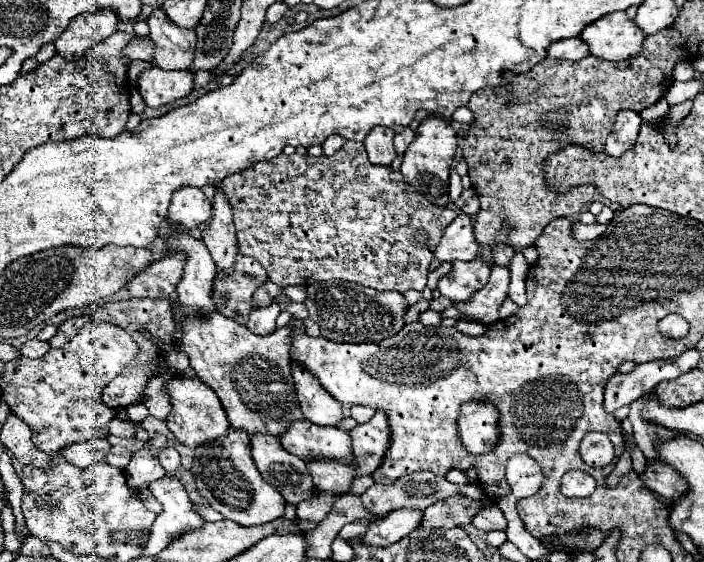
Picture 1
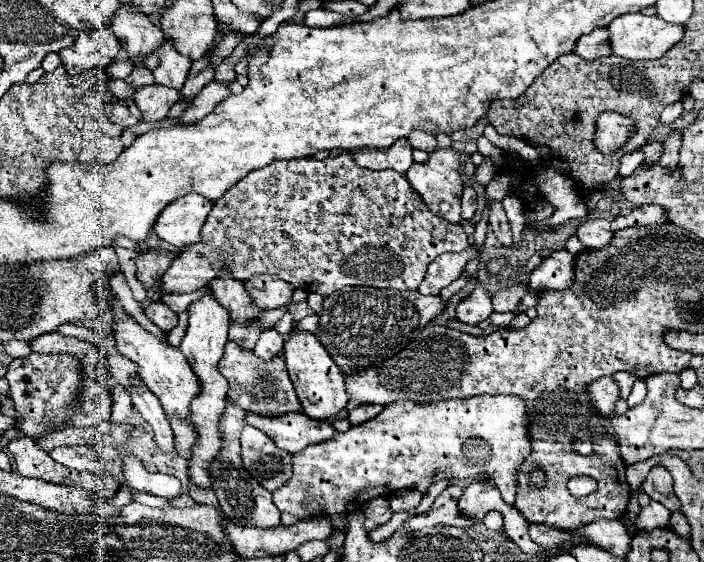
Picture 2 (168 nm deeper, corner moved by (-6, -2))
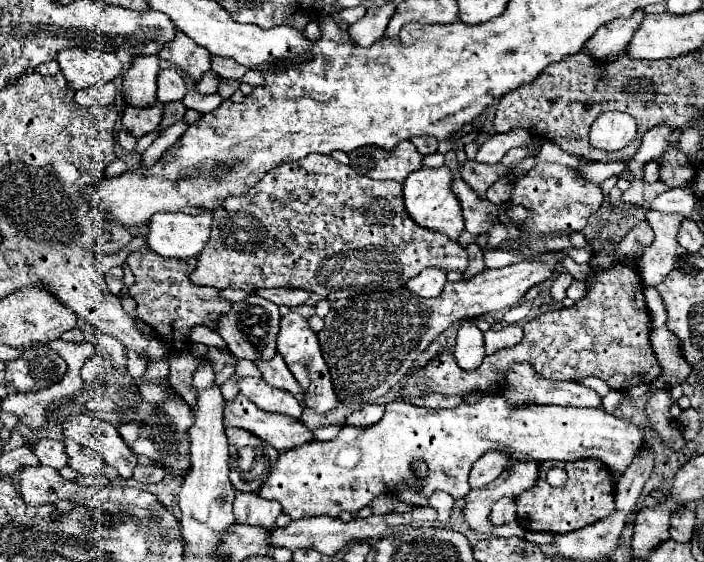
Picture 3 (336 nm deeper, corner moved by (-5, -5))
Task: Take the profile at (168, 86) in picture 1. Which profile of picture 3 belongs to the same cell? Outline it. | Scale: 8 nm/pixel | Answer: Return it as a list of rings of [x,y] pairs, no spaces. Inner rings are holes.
[[[155,103],[155,107],[151,107],[151,109],[125,107],[123,117],[121,117],[121,125],[125,131],[129,131],[133,137],[139,139],[159,127],[161,115],[163,115],[163,105],[159,105],[159,103]]]

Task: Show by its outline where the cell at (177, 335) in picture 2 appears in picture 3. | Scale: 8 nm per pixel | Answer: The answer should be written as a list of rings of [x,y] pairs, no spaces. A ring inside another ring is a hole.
[[[245,299],[239,303],[233,303],[231,313],[227,317],[219,319],[219,335],[225,339],[229,351],[237,359],[273,359],[275,357],[275,339],[279,333],[279,309],[275,303],[265,299]]]

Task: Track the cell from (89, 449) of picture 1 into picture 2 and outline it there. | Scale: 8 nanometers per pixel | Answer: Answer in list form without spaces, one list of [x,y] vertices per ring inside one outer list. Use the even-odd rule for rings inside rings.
[[[60,446],[60,448],[54,448],[50,456],[56,462],[74,470],[88,470],[92,474],[102,470],[102,462],[90,446]]]

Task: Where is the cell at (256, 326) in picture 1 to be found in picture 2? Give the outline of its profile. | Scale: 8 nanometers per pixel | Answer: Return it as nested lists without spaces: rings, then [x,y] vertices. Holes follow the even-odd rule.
[[[266,328],[266,330],[262,330],[260,340],[258,340],[258,344],[254,346],[256,354],[258,354],[260,358],[264,358],[264,360],[274,358],[276,354],[280,354],[282,348],[284,348],[284,336],[282,336],[276,328]]]

